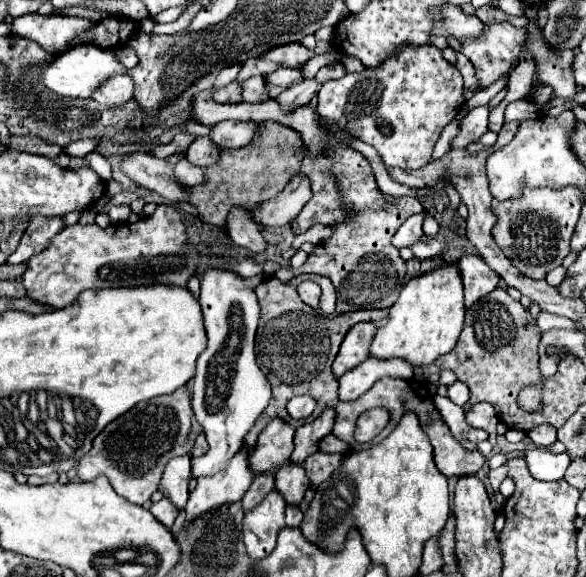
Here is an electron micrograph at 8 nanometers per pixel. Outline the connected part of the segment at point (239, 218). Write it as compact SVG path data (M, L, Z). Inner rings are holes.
M230 208L228 220L226 220L226 232L232 238L234 244L250 250L250 252L262 252L266 250L266 240L262 238L258 226L254 220L250 220L250 212L242 208Z

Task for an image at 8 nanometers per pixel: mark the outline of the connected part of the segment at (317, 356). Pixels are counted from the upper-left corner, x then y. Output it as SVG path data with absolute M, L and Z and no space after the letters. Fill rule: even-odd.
M304 274L292 278L290 282L284 284L276 276L270 276L256 288L258 302L262 308L258 334L256 334L256 358L258 358L258 366L262 368L262 372L268 376L268 380L272 384L272 400L266 406L266 412L262 412L262 416L258 416L258 420L254 422L254 428L246 434L244 442L250 448L254 448L258 434L264 430L268 420L272 420L276 416L288 418L286 422L292 424L294 428L298 428L305 424L304 422L315 420L326 406L336 406L338 404L338 378L334 378L334 374L332 374L332 362L338 354L338 348L340 348L346 332L358 322L376 322L386 316L386 310L346 312L346 314L338 314L332 318L322 316L320 312L306 306L296 292L296 286L308 278L320 278L320 282L322 282L322 278L327 277ZM298 394L310 394L316 400L314 412L306 419L292 419L286 412L286 404Z

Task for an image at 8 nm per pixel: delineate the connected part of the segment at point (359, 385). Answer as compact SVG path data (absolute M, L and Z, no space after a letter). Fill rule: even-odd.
M368 358L358 368L352 368L340 376L340 400L356 400L382 376L412 378L414 370L406 360L374 360Z

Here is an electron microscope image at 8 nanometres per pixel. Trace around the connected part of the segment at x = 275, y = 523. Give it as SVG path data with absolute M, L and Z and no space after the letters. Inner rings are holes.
M272 490L254 510L248 510L244 514L242 534L250 558L262 560L276 548L278 532L286 528L284 508L284 496L278 490Z

